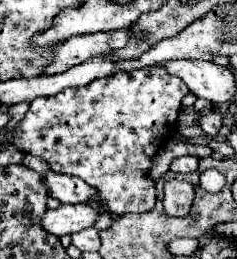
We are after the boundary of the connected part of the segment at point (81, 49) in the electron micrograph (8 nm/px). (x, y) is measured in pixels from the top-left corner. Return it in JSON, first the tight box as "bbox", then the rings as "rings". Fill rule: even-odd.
{"bbox":[45,29,129,75],"rings":[[[129,29],[75,35],[73,39],[67,39],[65,43],[59,43],[57,47],[53,47],[55,57],[51,65],[45,69],[45,75],[63,73],[95,55],[117,51],[117,47],[125,47],[127,41],[129,41]]]}

